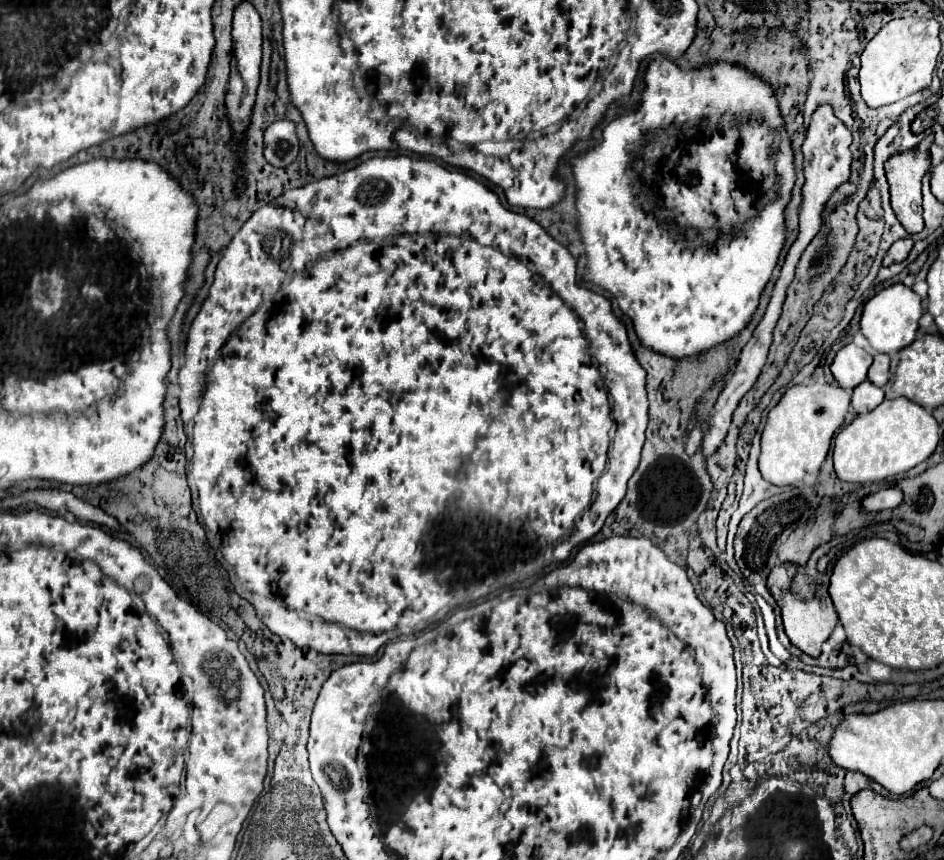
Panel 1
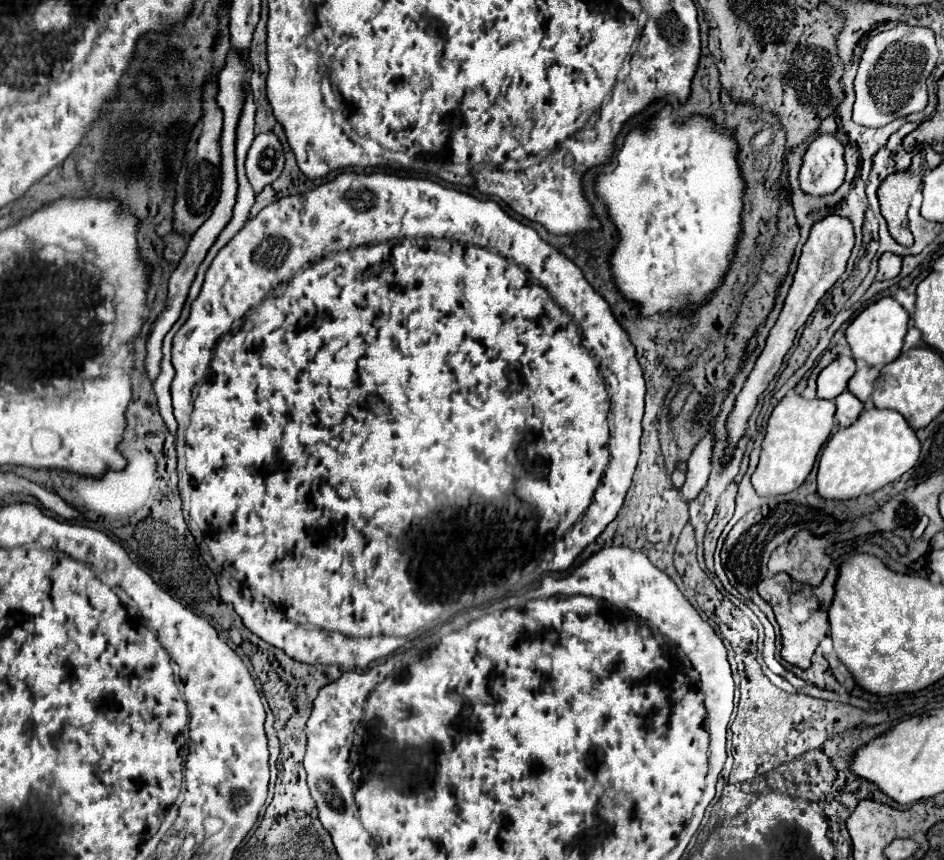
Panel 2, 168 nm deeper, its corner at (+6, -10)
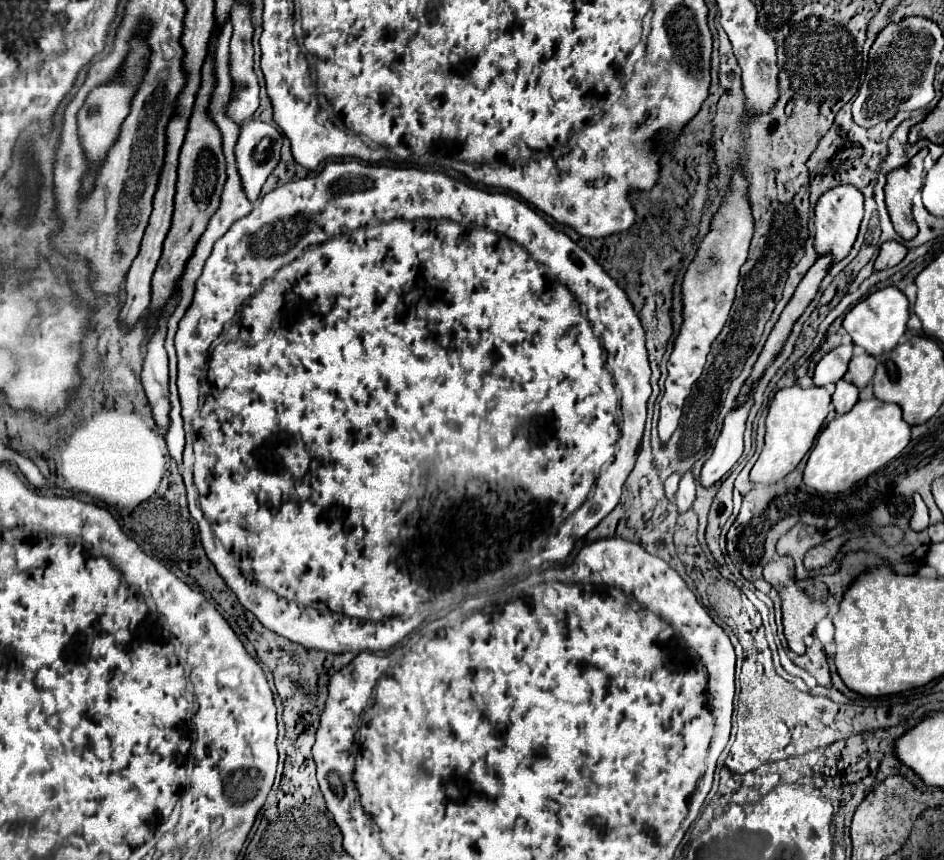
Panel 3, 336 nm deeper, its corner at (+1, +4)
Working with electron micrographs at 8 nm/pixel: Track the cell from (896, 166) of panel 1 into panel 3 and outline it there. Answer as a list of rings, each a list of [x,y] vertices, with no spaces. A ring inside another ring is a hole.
[[[909,166],[891,170],[891,174],[887,174],[887,184],[885,184],[887,210],[897,234],[903,236],[905,240],[915,238],[917,234],[917,226],[911,216],[911,200],[921,188],[921,184],[923,184],[921,176],[913,174]]]

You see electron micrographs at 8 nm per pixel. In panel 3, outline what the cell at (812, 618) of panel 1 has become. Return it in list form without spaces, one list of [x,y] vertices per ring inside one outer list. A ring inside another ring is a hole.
[[[783,556],[783,558],[777,558],[777,560],[771,560],[765,568],[763,568],[763,578],[779,592],[781,596],[781,602],[783,602],[783,628],[785,628],[785,638],[787,638],[787,644],[789,648],[795,652],[795,654],[805,654],[807,646],[805,646],[805,638],[813,634],[817,622],[821,618],[825,618],[829,614],[829,606],[825,602],[815,602],[815,600],[809,600],[805,596],[805,592],[799,588],[797,584],[797,578],[795,578],[795,566],[793,566],[793,560],[789,556]]]

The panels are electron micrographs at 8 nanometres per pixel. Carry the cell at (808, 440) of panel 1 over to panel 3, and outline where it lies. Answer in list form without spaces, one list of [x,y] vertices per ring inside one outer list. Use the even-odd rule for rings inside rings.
[[[789,386],[775,394],[769,414],[767,414],[767,434],[765,434],[765,446],[759,454],[759,460],[755,462],[751,470],[751,482],[755,484],[775,484],[783,480],[791,470],[797,468],[797,464],[803,460],[803,456],[811,450],[815,436],[821,430],[823,420],[829,414],[831,406],[831,394],[827,388],[801,388],[801,386]]]

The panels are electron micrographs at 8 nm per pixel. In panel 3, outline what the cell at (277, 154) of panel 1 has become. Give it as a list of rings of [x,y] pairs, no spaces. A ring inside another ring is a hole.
[[[253,118],[243,122],[237,146],[237,166],[251,202],[257,202],[261,186],[277,166],[281,144],[281,134],[271,124]]]

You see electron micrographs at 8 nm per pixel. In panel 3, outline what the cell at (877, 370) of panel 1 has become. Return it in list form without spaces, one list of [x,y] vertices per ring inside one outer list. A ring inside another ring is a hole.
[[[855,346],[855,354],[849,362],[849,368],[847,368],[847,374],[843,376],[843,380],[855,384],[857,388],[863,388],[873,378],[875,368],[877,368],[877,360],[873,356],[869,356],[863,348]]]

